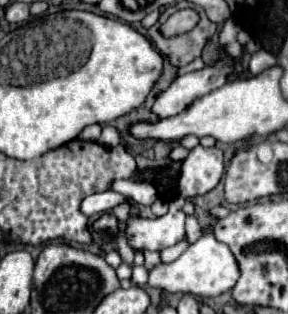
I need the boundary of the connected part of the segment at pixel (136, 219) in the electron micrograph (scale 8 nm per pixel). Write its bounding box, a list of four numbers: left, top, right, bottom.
[124,197,186,251]

